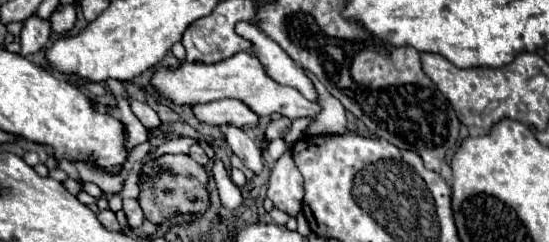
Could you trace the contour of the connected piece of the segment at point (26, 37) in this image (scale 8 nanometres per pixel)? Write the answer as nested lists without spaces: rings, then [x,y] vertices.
[[[29,17],[21,27],[21,55],[31,55],[41,51],[51,35],[51,21]]]

